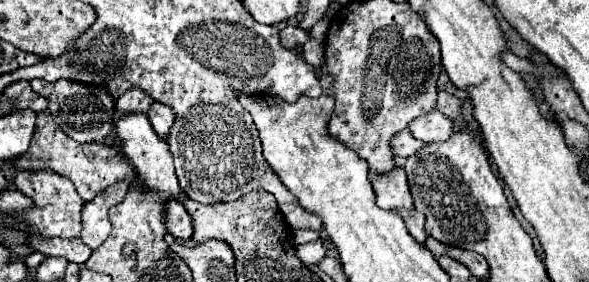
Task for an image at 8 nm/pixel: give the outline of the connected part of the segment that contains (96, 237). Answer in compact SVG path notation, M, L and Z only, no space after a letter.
M118 182L110 186L102 196L84 204L82 210L82 241L91 249L96 249L108 238L110 234L110 220L108 210L118 204L128 190L128 182Z

